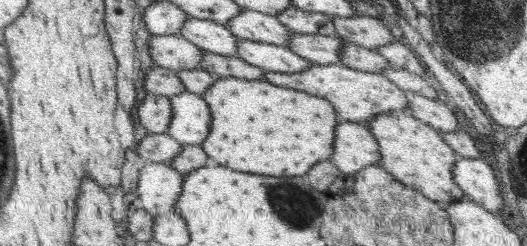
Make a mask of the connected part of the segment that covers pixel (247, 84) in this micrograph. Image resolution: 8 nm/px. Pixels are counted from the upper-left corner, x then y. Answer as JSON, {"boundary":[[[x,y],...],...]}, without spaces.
{"boundary":[[[220,77],[202,94],[211,115],[211,128],[200,144],[211,163],[239,172],[267,176],[301,176],[313,164],[331,156],[335,126],[339,123],[334,106],[324,98],[275,86],[267,80]]]}

